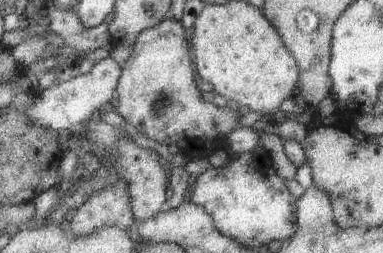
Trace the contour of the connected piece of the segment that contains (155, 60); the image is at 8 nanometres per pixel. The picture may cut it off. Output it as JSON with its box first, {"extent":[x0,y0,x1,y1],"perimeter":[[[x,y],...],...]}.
{"extent":[116,17,240,158],"perimeter":[[[171,17],[163,19],[157,26],[142,30],[130,48],[129,58],[121,66],[121,76],[117,86],[116,113],[129,124],[131,131],[143,134],[159,144],[177,146],[180,156],[189,154],[191,158],[207,158],[219,146],[225,144],[226,134],[240,126],[239,109],[233,105],[218,108],[213,103],[203,101],[199,88],[193,82],[192,54],[189,52],[189,39],[180,22]]]}

